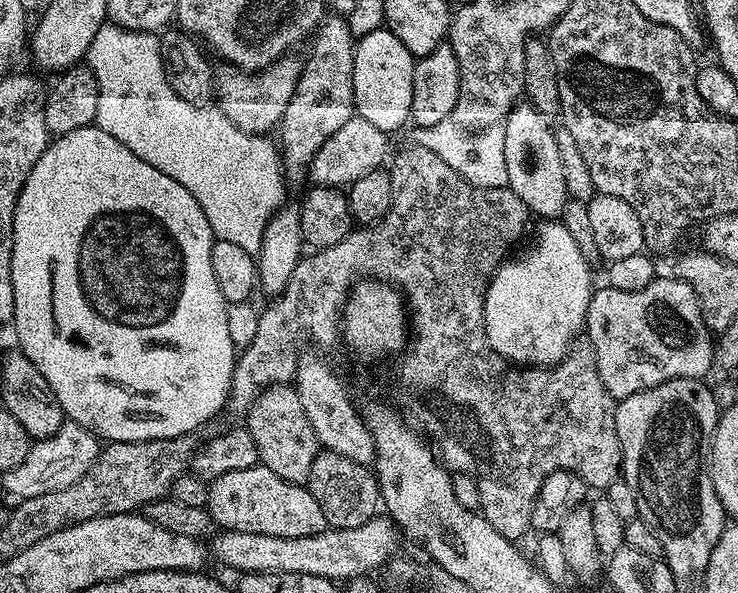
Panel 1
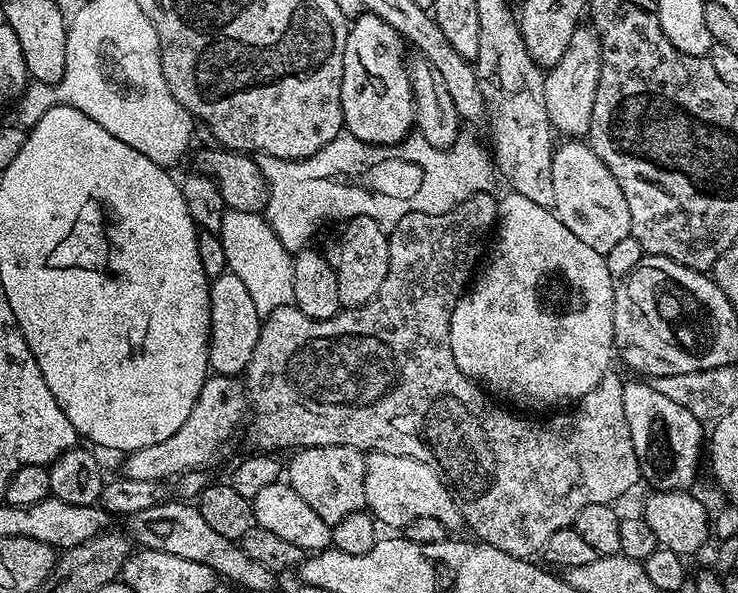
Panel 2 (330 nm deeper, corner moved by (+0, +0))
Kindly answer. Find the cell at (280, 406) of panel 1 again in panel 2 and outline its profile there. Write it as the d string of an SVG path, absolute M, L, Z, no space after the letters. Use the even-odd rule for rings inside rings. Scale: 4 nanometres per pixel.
M331 444L302 448L291 453L286 460L286 482L314 509L314 514L327 524L337 524L355 512L366 508L365 453L348 444Z

